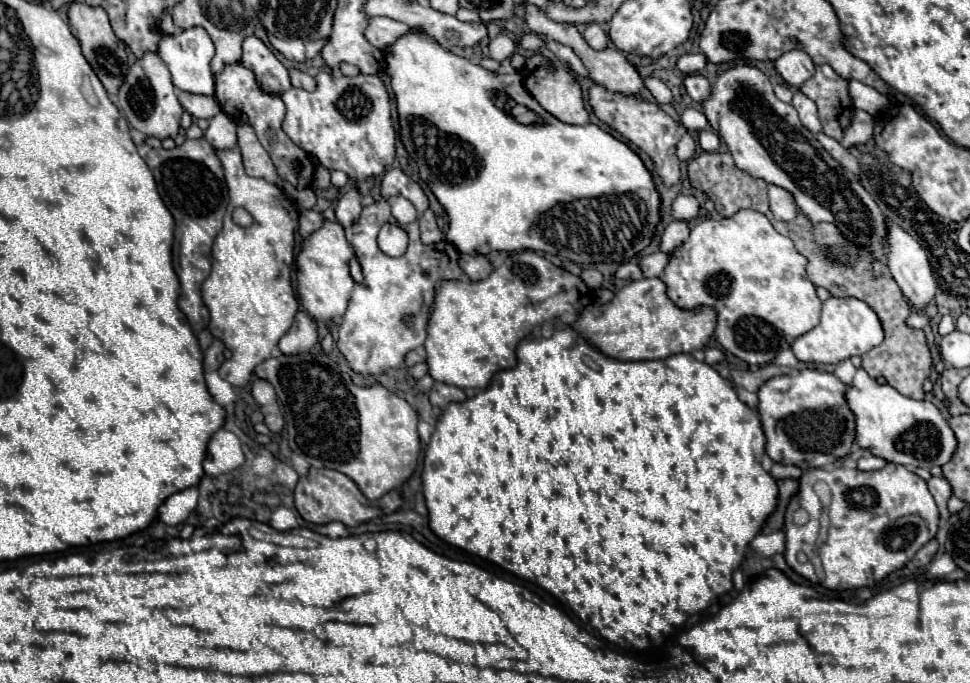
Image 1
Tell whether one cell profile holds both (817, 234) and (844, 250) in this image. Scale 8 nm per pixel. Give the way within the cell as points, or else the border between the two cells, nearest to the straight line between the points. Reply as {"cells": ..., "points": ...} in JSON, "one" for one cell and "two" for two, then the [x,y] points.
{"cells":"one","points":[[828,240]]}

